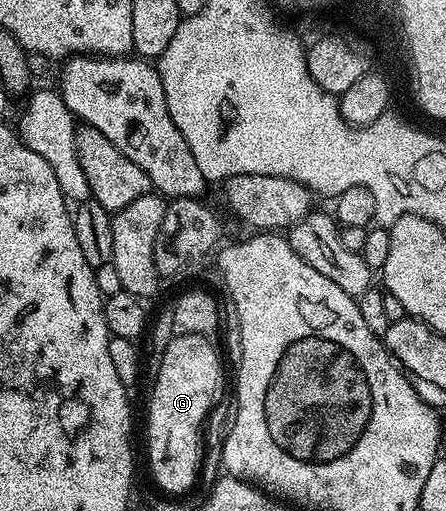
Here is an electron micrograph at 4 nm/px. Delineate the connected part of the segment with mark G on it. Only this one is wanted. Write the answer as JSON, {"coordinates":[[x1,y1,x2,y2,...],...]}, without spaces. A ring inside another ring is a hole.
{"coordinates":[[184,334,174,336,171,344,162,352,162,361,158,364,158,377,154,380,154,389,150,392,150,409,146,412,146,452,150,455,150,472,154,475,154,480,166,491,166,494,186,494,190,487,198,480,198,467,202,464,202,428,201,424,210,416,210,411,222,400,222,391,226,388,226,372,222,369,222,356,218,353,215,342,209,336,200,334]]}

